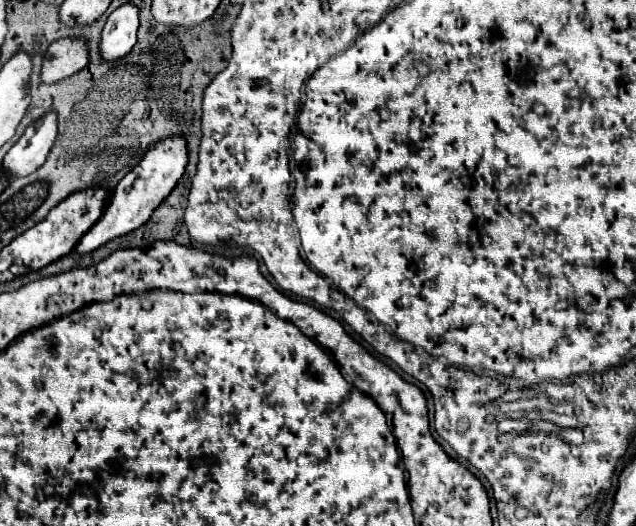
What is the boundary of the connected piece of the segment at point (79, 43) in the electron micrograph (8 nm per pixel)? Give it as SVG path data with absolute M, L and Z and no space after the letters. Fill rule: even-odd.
M63 37L49 45L43 57L41 79L53 83L81 71L89 63L89 45L83 37Z

